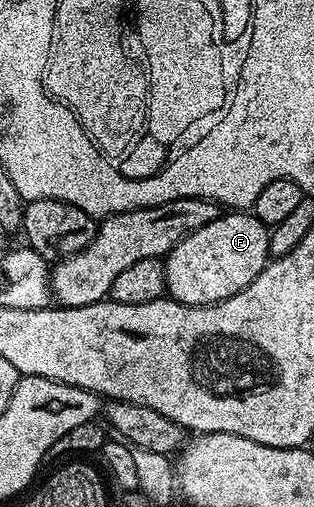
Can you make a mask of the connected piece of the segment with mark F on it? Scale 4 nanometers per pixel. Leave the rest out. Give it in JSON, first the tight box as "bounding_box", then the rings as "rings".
{"bounding_box":[163,211,271,305],"rings":[[[227,211],[217,219],[213,219],[213,223],[197,227],[197,231],[182,237],[163,261],[167,284],[166,296],[172,301],[180,301],[186,305],[212,305],[215,301],[224,301],[237,295],[237,291],[249,287],[249,283],[253,283],[253,279],[257,279],[257,275],[261,275],[261,271],[267,265],[271,257],[270,238],[268,226],[258,221],[251,211]]]}

